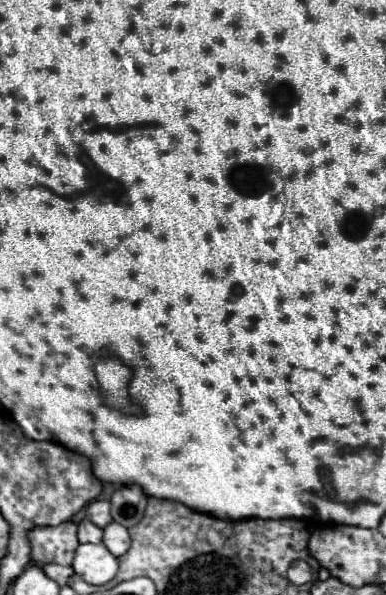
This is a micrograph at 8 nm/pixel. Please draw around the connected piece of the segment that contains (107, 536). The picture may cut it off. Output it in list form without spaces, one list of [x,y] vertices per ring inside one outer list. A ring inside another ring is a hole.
[[[109,523],[105,529],[103,529],[103,545],[115,555],[123,555],[129,545],[131,545],[131,539],[129,539],[129,531],[119,525],[119,523]]]

